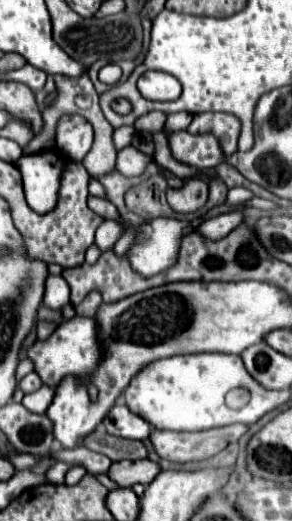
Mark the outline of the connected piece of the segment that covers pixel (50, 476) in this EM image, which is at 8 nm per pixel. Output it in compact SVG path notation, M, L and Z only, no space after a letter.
M52 463L52 465L48 467L48 471L46 471L48 483L56 483L56 485L64 483L66 471L68 471L70 467L74 467L74 465L76 465L76 463Z

